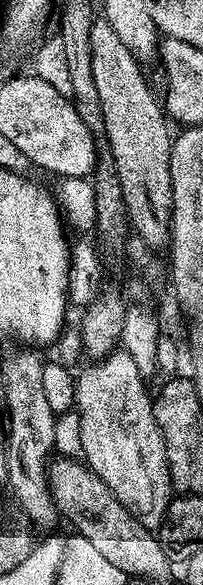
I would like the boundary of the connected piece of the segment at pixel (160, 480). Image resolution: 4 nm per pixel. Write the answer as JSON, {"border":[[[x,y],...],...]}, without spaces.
{"border":[[[122,350],[113,351],[110,355],[106,356],[106,358],[94,361],[90,364],[91,366],[76,375],[75,381],[75,411],[79,415],[79,425],[81,426],[82,457],[87,466],[93,469],[97,476],[109,486],[109,490],[113,491],[114,497],[117,498],[138,521],[141,521],[146,528],[152,530],[158,529],[159,524],[163,521],[165,510],[168,509],[168,502],[173,499],[173,485],[168,470],[164,438],[160,433],[160,428],[157,426],[154,399],[152,398],[150,390],[148,392],[145,386],[145,384],[147,384],[146,379],[137,369],[137,364],[134,362],[132,356]]]}

